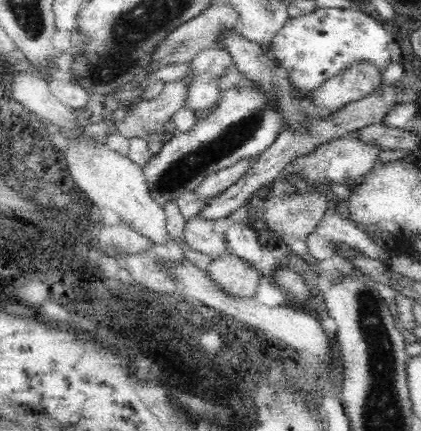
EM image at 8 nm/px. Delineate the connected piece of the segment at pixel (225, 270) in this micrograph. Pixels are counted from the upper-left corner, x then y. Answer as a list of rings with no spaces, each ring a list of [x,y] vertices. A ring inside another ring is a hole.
[[[234,253],[211,258],[205,266],[207,277],[229,297],[249,299],[260,284],[260,275]]]

